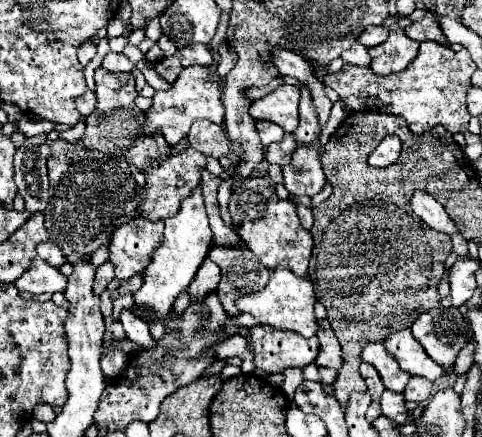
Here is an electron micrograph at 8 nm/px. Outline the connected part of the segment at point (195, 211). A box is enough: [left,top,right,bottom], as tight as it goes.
[134,188,214,318]

